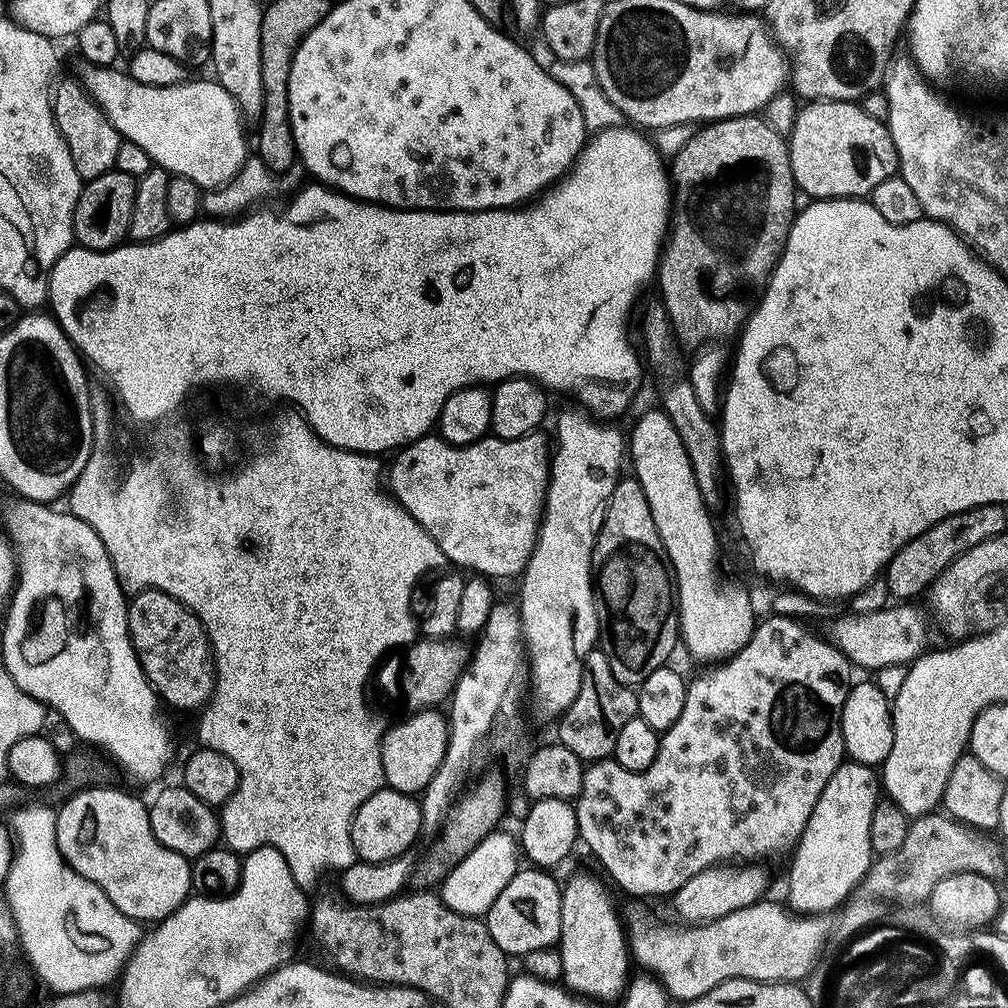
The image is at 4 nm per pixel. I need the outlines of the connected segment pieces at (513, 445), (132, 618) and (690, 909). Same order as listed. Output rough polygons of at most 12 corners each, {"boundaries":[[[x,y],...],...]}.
{"boundaries":[[[550,440],[404,445],[387,491],[449,565],[519,577]],[[157,588],[128,600],[146,678],[195,713],[216,691],[202,622]],[[760,862],[707,868],[671,897],[685,925],[765,899]]]}

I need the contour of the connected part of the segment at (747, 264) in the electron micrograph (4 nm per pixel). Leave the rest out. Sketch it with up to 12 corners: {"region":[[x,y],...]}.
{"region":[[708,122],[670,164],[655,283],[682,345],[735,337],[792,227],[787,139]]}

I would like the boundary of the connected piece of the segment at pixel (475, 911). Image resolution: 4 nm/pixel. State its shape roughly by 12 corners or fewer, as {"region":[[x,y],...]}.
{"region":[[497,830],[441,881],[455,913],[485,917],[519,871],[517,837]]}

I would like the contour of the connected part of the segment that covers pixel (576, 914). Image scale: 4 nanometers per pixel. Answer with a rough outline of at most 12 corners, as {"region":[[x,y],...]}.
{"region":[[562,884],[562,984],[619,1001],[630,945],[609,885]]}

